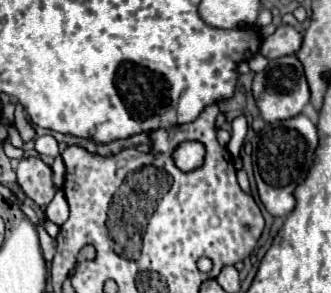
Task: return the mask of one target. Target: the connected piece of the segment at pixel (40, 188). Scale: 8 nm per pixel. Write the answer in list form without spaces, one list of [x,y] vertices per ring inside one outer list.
[[[26,156],[16,166],[16,182],[32,198],[38,206],[50,204],[56,194],[56,186],[52,182],[52,168],[42,162],[38,156]]]

